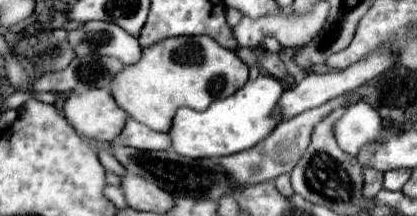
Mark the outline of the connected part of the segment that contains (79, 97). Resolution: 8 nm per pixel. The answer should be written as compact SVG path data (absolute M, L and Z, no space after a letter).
M91 88L87 92L71 92L61 114L79 136L111 142L119 136L127 114L111 100L109 90Z

